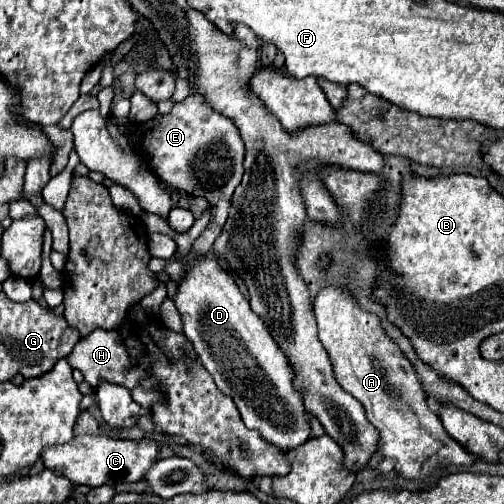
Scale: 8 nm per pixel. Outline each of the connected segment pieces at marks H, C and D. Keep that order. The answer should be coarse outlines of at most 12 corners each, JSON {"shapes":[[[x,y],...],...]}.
{"shapes":[[[95,328],[67,356],[91,388],[101,380],[133,390],[131,366],[117,330]],[[79,434],[41,452],[73,484],[139,482],[153,440]],[[187,256],[173,302],[247,428],[311,438],[289,358],[215,258]]]}

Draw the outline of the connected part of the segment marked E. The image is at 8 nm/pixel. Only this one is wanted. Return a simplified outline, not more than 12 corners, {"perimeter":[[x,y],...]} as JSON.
{"perimeter":[[187,96],[135,122],[135,150],[169,190],[233,198],[237,126]]}

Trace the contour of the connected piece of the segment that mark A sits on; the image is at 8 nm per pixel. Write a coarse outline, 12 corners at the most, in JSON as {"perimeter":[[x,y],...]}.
{"perimeter":[[327,286],[319,340],[395,472],[479,460],[445,432],[375,314]]}

